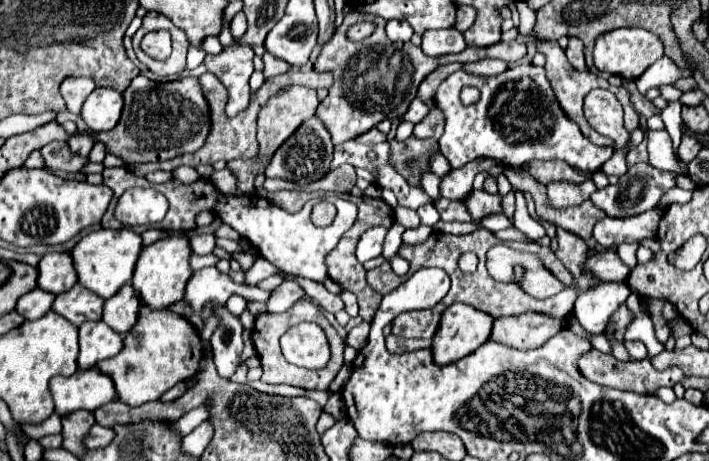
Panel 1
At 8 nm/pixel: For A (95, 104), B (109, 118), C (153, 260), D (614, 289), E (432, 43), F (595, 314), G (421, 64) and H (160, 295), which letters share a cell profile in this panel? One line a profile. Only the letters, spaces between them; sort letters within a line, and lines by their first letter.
A B
C H
D F
E
G

